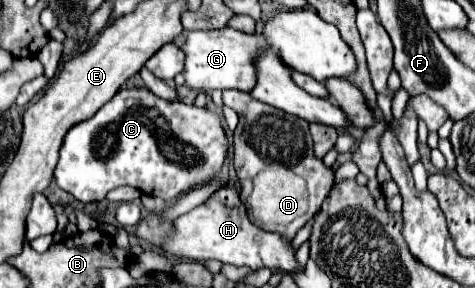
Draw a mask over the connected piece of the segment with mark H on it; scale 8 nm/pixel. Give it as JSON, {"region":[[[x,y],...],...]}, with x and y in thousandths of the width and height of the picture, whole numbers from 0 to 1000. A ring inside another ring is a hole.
{"region":[[[472,646],[455,660],[429,708],[413,715],[400,743],[371,757],[366,792],[337,847],[337,868],[371,896],[400,896],[413,910],[463,903],[467,917],[522,924],[531,938],[543,938],[552,924],[594,931],[602,944],[623,938],[623,896],[611,840],[526,771],[518,743],[518,715],[509,708],[497,646]]]}

